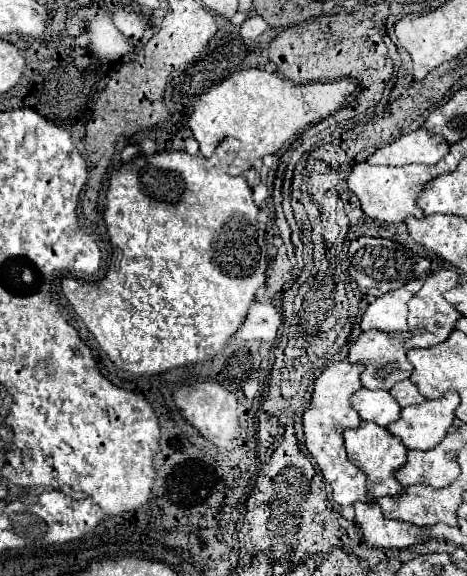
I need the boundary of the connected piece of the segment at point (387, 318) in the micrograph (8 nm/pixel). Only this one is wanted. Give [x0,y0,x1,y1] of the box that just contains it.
[361,289,413,331]

